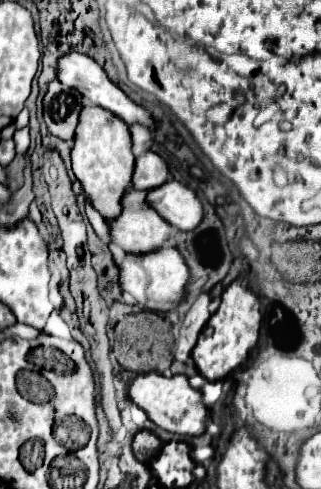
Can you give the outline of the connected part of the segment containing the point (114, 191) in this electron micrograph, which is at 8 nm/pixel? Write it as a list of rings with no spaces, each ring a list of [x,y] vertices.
[[[84,107],[72,145],[72,171],[82,183],[92,207],[106,221],[122,213],[122,197],[130,189],[134,161],[136,157],[132,153],[132,135],[128,125],[102,107]]]

